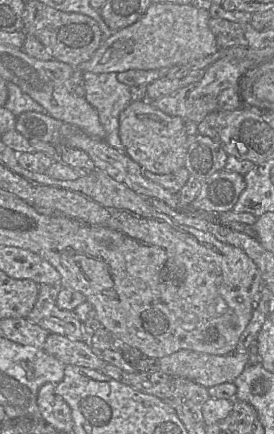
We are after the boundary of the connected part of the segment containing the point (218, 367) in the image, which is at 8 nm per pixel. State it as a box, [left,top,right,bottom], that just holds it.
[159,350,248,389]

